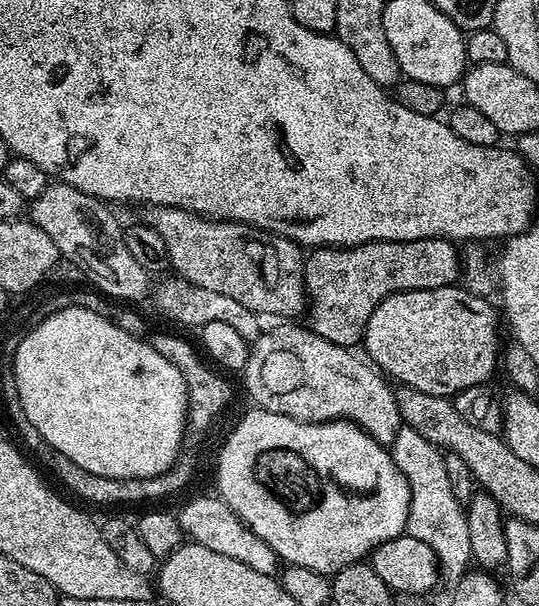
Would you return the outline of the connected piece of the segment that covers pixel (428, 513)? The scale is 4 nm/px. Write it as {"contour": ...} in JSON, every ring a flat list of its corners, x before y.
{"contour":[[404,425,399,429,399,433,395,433,391,454,395,465,403,473,411,489,407,533,431,545,439,564,440,574,444,578,446,575,450,581,460,579,470,570,473,554,471,541,467,537,465,507,451,489,451,477,445,468,445,455,440,447,427,441,427,437]]}

